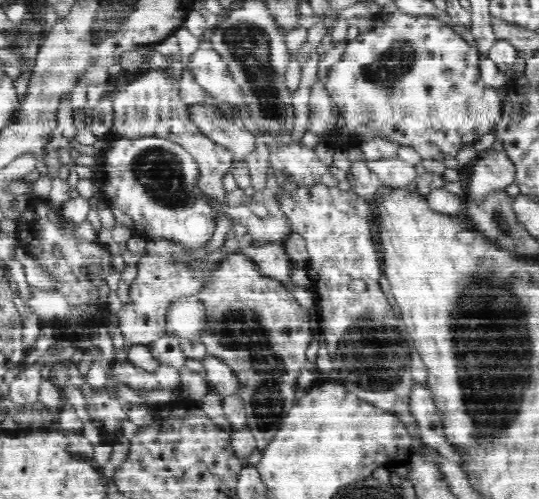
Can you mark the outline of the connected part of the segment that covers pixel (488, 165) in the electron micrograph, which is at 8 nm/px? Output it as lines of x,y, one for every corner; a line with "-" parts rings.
486,149
472,161
472,175
466,197
480,199
487,190
504,190
515,183
514,162
503,149

